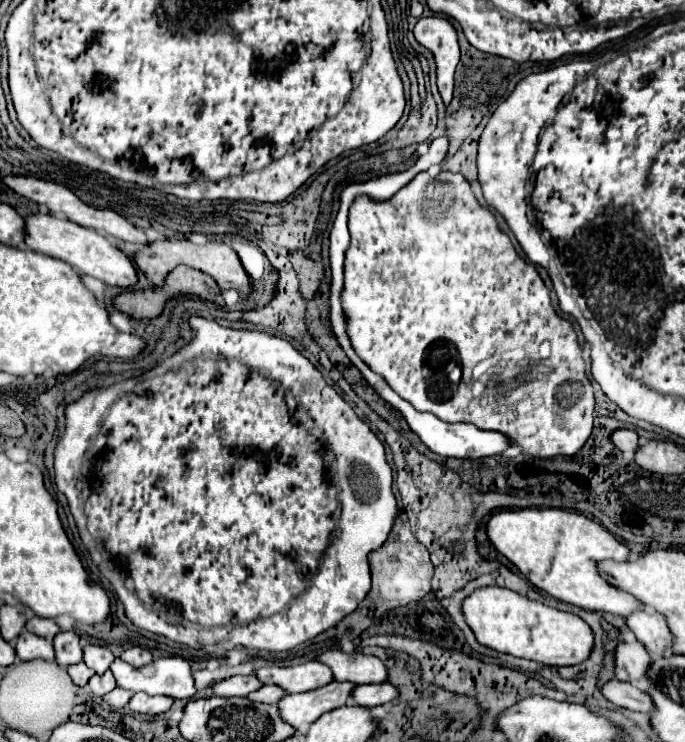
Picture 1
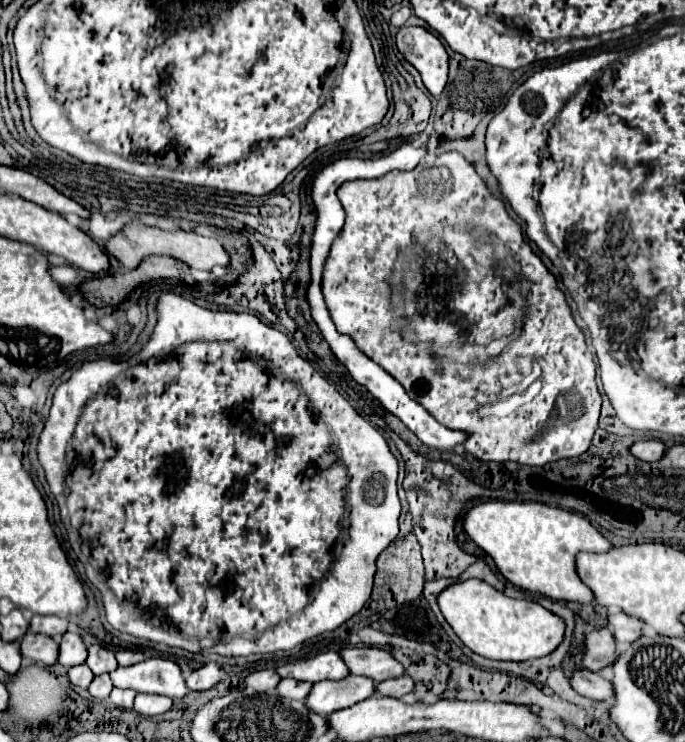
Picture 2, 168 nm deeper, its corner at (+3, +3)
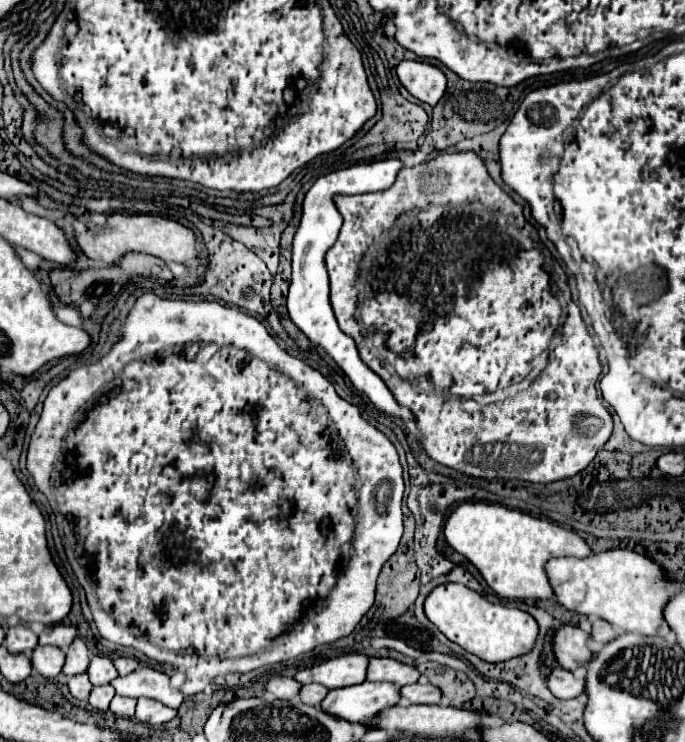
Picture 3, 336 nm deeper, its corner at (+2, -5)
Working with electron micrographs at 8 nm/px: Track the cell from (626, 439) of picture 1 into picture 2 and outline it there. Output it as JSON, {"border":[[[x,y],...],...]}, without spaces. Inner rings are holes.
{"border":[[[641,440],[641,442],[633,442],[629,450],[639,460],[655,462],[655,460],[661,460],[663,458],[665,446],[663,446],[663,442],[657,442],[657,440]]]}

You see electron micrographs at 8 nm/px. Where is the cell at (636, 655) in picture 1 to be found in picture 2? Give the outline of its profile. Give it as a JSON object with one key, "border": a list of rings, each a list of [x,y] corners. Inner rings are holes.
{"border":[[[601,628],[597,632],[589,632],[585,636],[585,658],[583,666],[587,666],[591,672],[599,672],[607,666],[613,666],[613,660],[617,660],[617,644],[613,640],[613,634],[607,628]]]}

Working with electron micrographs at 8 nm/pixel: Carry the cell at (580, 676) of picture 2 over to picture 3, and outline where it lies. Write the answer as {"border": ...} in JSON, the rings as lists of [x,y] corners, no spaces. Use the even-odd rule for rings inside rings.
{"border":[[[556,666],[550,672],[550,676],[546,678],[546,686],[550,688],[550,692],[554,692],[554,696],[564,698],[564,700],[584,694],[584,680],[574,678],[572,672],[568,672],[560,666]]]}

